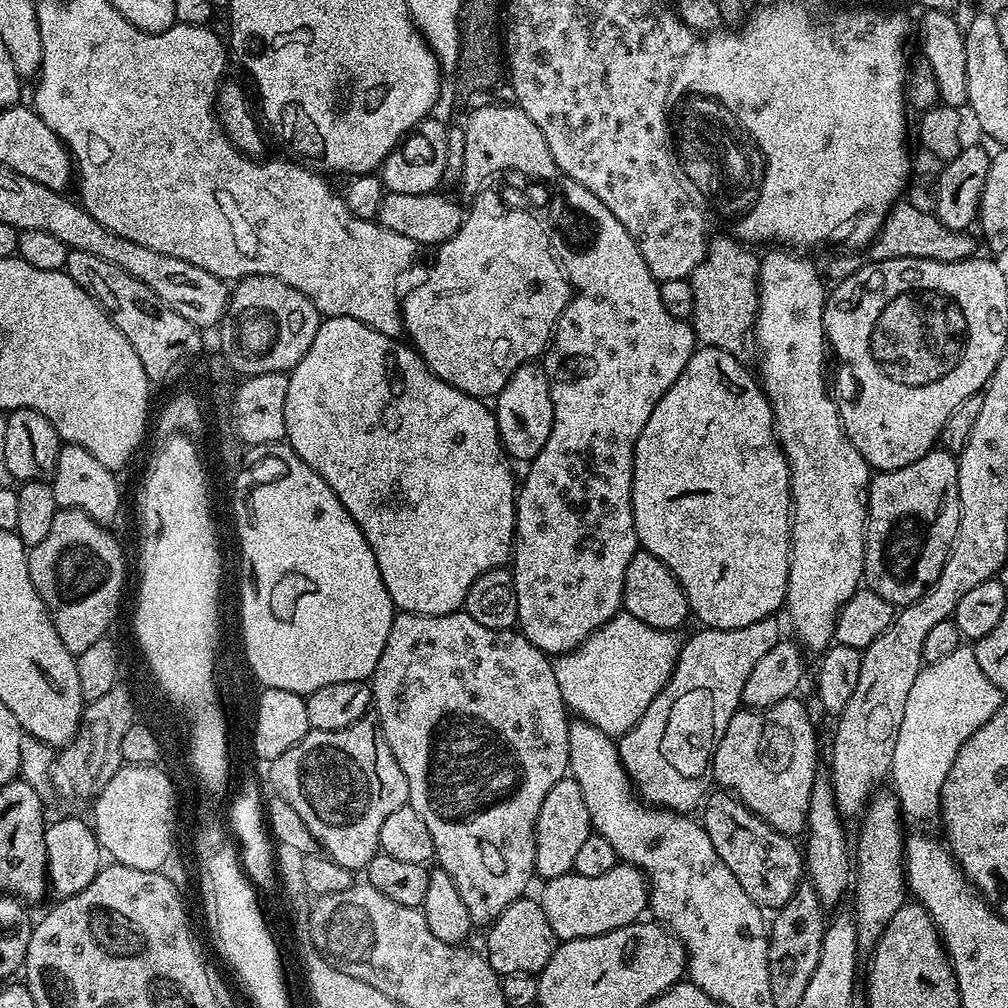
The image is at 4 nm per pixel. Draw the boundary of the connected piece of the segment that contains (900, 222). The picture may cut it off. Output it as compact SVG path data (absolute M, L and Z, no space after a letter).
M897 203L888 211L888 217L880 228L880 233L870 245L872 260L897 260L898 258L918 258L938 262L958 262L969 259L976 248L967 231L955 232L946 226L931 211L923 212L912 204Z

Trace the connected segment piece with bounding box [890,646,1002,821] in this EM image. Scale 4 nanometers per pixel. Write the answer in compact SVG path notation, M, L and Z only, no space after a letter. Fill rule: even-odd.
M961 646L946 658L938 658L938 662L921 668L906 698L890 773L891 791L895 792L900 811L909 821L937 815L940 795L958 750L974 730L990 722L1001 703L998 686L994 686L978 666L975 647Z

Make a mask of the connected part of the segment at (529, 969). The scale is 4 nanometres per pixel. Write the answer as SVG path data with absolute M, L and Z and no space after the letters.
M521 898L516 900L502 914L492 921L488 932L488 952L486 959L497 976L506 974L538 974L550 962L557 946L554 930L546 922L546 914L535 899Z

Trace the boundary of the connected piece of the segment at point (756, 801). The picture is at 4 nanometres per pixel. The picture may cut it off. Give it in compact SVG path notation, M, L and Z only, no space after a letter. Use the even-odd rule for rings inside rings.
M790 695L769 708L737 710L726 726L726 734L718 742L710 761L710 776L721 789L731 790L755 816L761 816L770 827L784 836L799 837L808 823L808 803L816 768L816 732L808 721L808 708Z

